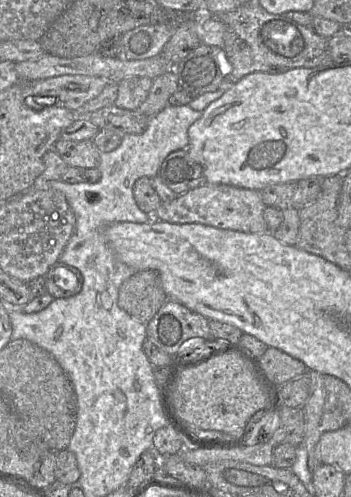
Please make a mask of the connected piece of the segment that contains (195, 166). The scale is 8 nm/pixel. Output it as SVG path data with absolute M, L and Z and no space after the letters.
M187 148L171 152L161 164L156 177L177 195L204 183L203 167L190 156Z

